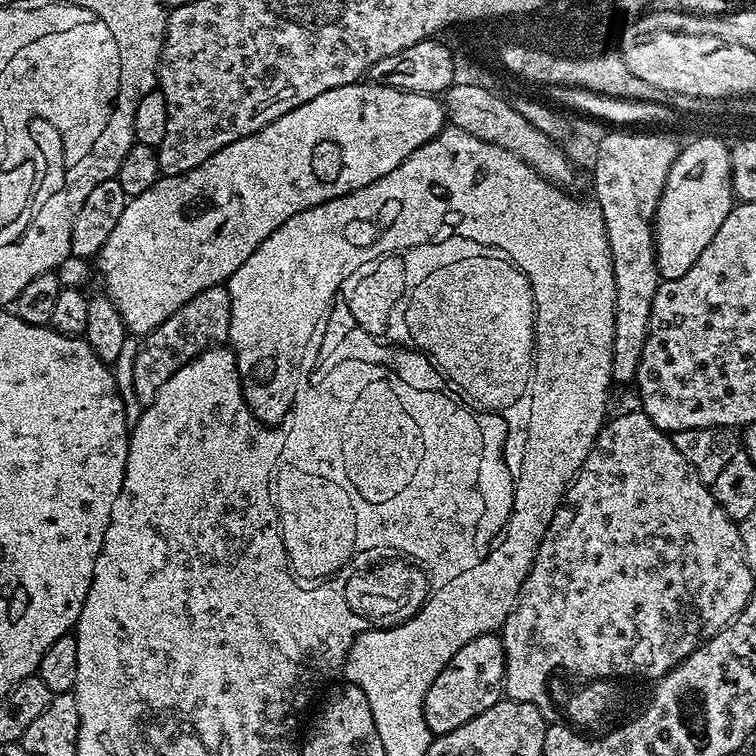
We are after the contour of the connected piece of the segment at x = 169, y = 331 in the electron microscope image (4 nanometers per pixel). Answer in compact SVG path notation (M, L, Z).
M227 287L207 288L173 316L166 318L162 326L143 337L138 350L138 362L134 362L134 394L138 394L141 406L156 401L156 396L170 382L170 378L182 366L198 358L207 349L219 345L230 330L231 304Z

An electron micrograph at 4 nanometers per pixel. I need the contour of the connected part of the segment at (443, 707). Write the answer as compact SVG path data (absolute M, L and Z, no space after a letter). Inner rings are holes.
M499 635L479 636L474 642L467 643L434 678L434 686L424 699L426 726L433 737L445 736L448 732L466 726L478 714L490 710L505 695L504 690L504 642Z

